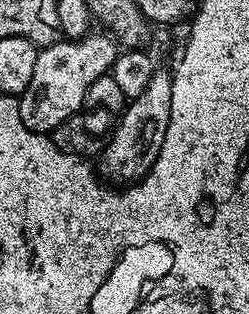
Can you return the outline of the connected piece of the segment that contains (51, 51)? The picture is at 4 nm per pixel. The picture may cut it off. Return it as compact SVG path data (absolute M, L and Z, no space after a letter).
M66 39L39 48L30 85L26 85L24 92L18 96L20 116L26 129L51 133L55 127L62 125L62 121L79 116L90 85L94 85L98 77L109 74L115 63L116 57L96 57L94 51L84 53L82 47L78 47L78 39Z

